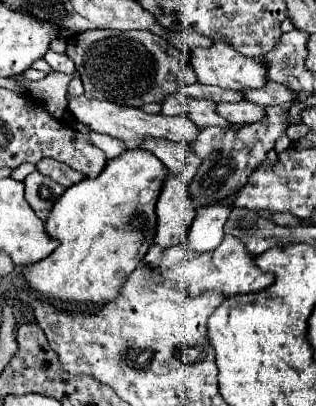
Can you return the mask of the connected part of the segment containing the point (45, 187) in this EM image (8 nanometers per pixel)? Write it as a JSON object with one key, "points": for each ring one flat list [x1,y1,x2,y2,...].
{"points":[[37,170,31,172,23,180,23,184,25,184,25,198,27,198,29,206,35,210,35,214,41,220,47,220,47,214,49,214,51,206,55,204,59,194,65,192,65,188,59,186,57,182,53,182,51,178,39,174]]}

